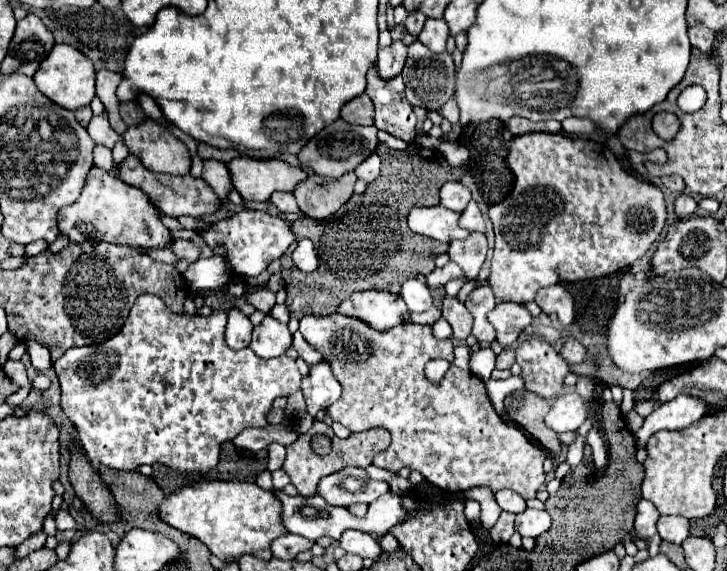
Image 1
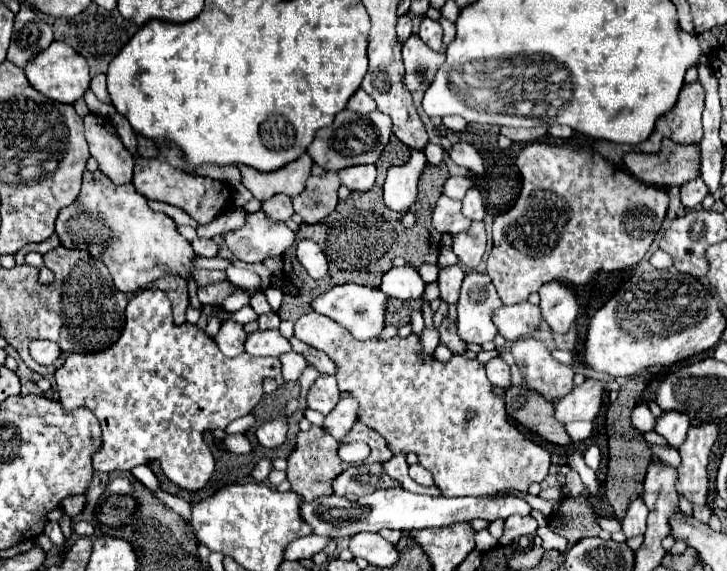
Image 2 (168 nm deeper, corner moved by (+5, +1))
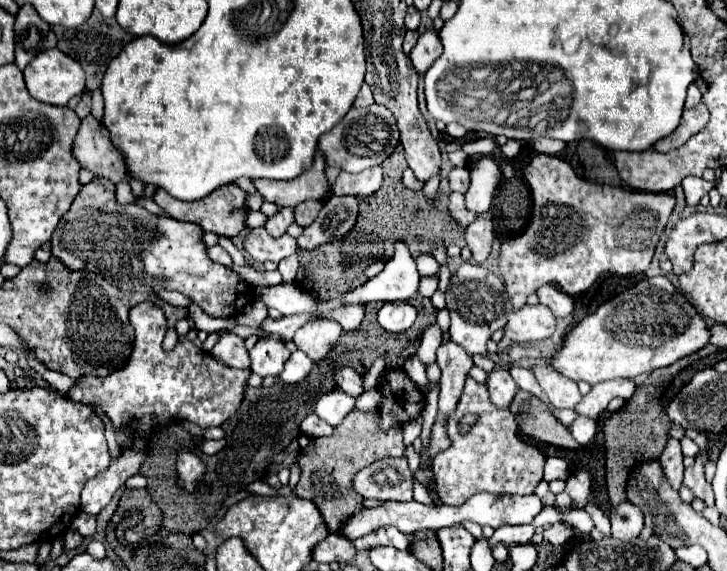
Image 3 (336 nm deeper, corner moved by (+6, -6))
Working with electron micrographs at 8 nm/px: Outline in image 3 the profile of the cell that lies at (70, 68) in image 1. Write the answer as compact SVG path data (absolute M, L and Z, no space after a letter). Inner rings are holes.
M50 48L34 56L24 68L24 82L32 98L66 106L72 96L84 92L84 70L58 48Z

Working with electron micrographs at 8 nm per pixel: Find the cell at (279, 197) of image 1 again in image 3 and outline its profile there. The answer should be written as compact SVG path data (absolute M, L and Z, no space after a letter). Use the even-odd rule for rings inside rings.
M282 208L276 216L266 220L266 230L272 236L282 236L282 234L286 234L286 230L292 222L294 222L294 210L292 208Z

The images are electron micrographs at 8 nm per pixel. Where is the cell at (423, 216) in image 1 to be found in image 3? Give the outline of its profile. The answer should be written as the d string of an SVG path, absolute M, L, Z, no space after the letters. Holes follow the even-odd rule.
M452 192L450 194L450 216L458 222L458 224L462 224L464 228L476 218L476 212L470 212L468 208L466 208L466 204L464 204L464 194L460 194L460 192Z

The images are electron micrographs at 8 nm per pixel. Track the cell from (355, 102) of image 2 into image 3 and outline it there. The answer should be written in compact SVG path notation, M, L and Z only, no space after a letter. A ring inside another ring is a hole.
M362 84L360 92L358 92L356 100L354 100L354 106L362 106L362 108L366 108L366 106L370 106L370 104L374 104L372 90L370 90L370 86L368 86L368 84Z

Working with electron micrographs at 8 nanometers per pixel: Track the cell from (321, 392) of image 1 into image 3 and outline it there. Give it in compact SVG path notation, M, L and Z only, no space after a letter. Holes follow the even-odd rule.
M334 390L320 396L314 412L330 426L338 426L352 408L354 408L354 398L346 396L342 390Z

